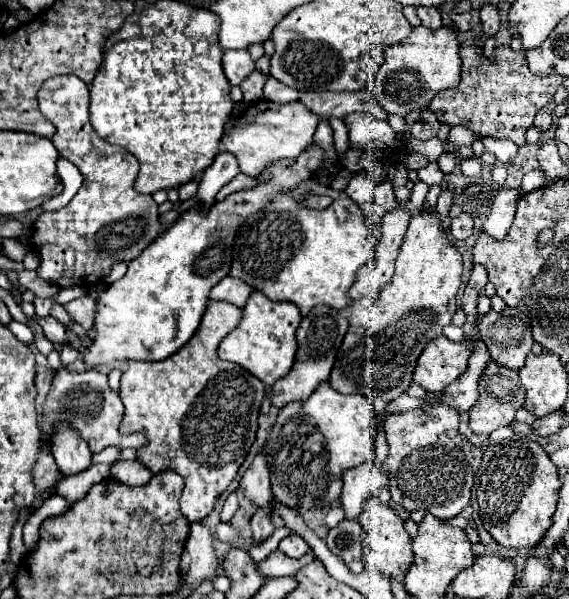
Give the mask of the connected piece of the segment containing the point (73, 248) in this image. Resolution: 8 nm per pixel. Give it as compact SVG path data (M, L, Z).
M59 75L47 79L39 93L39 111L57 127L53 135L53 145L57 147L59 155L69 159L73 165L79 167L83 173L83 185L77 195L59 211L43 211L37 221L33 223L31 245L33 251L39 255L41 263L37 267L37 275L53 285L59 287L73 287L69 283L77 283L79 287L91 287L109 277L111 267L119 261L129 263L135 259L163 229L159 219L159 205L153 201L151 195L141 195L135 191L133 183L139 173L139 161L127 149L117 147L101 139L89 123L89 87L77 75Z

